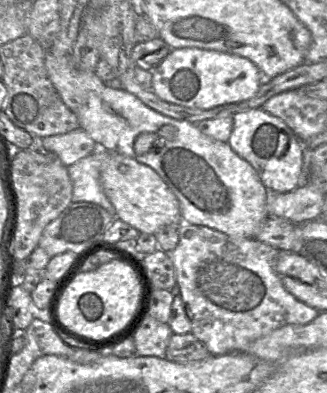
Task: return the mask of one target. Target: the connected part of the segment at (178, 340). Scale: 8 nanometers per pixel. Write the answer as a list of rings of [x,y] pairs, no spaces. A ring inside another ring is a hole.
[[[192,333],[173,334],[165,358],[174,363],[191,363],[211,356],[205,345]]]

